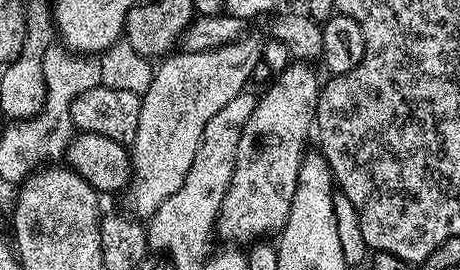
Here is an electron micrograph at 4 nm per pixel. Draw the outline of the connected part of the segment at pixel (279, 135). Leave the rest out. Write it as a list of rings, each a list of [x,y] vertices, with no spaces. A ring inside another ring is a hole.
[[[302,60],[291,61],[286,69],[265,87],[266,95],[255,101],[254,110],[244,124],[244,132],[240,136],[240,144],[236,152],[236,168],[232,176],[232,184],[224,196],[224,204],[220,208],[216,223],[217,233],[231,238],[234,241],[231,243],[253,243],[263,236],[270,236],[273,230],[274,233],[281,231],[288,220],[290,202],[298,187],[298,169],[302,167],[302,160],[308,153],[306,141],[312,138],[312,127],[318,117],[320,78],[318,82],[310,66],[313,65]]]

